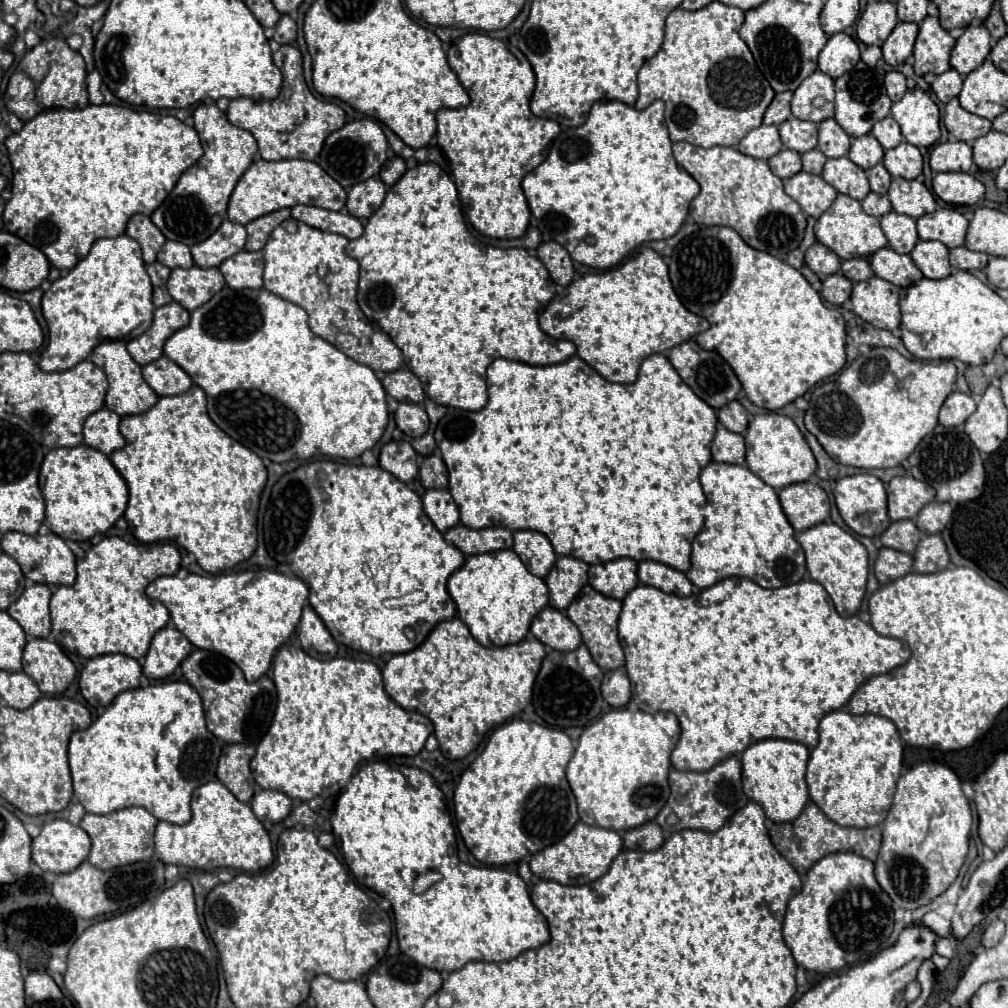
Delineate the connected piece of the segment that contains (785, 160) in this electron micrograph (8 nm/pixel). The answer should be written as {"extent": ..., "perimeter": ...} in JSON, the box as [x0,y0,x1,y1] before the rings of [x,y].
{"extent":[767,148,801,178],"perimeter":[[[783,148],[779,154],[775,154],[773,158],[767,160],[771,172],[779,178],[791,178],[797,172],[801,172],[801,154],[795,150],[787,150]]]}

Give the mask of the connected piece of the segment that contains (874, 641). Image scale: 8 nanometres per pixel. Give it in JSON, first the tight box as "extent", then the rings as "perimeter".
{"extent":[619,578,911,772],"perimeter":[[[725,578],[717,584],[713,584],[711,588],[699,590],[687,598],[675,596],[675,594],[665,594],[653,586],[635,586],[635,590],[631,590],[631,594],[627,594],[627,598],[623,600],[623,610],[619,614],[619,642],[623,646],[625,654],[625,668],[629,674],[629,680],[632,686],[632,697],[629,703],[620,708],[627,710],[641,710],[647,714],[655,714],[655,712],[673,712],[681,724],[681,738],[675,746],[675,750],[671,752],[671,764],[677,770],[695,770],[695,772],[705,772],[711,770],[715,764],[723,762],[729,756],[741,754],[747,746],[765,740],[765,738],[785,738],[785,740],[795,740],[805,744],[807,748],[813,748],[817,744],[817,726],[819,720],[845,706],[851,698],[851,694],[871,676],[877,674],[885,674],[901,664],[905,664],[911,656],[911,650],[897,638],[889,638],[889,636],[881,636],[873,630],[871,624],[861,622],[857,616],[849,616],[843,618],[837,614],[835,606],[831,604],[829,594],[825,592],[825,588],[815,582],[815,580],[801,580],[797,584],[791,586],[783,586],[777,590],[765,590],[759,584],[755,584],[749,578]]]}

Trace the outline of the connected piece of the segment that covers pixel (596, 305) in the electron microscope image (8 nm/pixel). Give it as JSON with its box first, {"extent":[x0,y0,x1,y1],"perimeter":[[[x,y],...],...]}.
{"extent":[539,247,709,384],"perimeter":[[[642,247],[617,268],[573,280],[543,310],[539,326],[555,340],[573,342],[577,346],[577,356],[605,380],[631,384],[647,356],[669,352],[677,344],[695,338],[709,328],[709,322],[681,304],[669,282],[663,258],[655,250]]]}

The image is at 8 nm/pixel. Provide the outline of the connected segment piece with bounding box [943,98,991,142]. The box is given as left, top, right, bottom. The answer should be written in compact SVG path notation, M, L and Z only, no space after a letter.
M953 98L945 106L943 122L949 134L953 134L957 140L963 140L963 142L973 142L991 130L991 122L987 118L969 114L967 110L961 108L957 98Z

